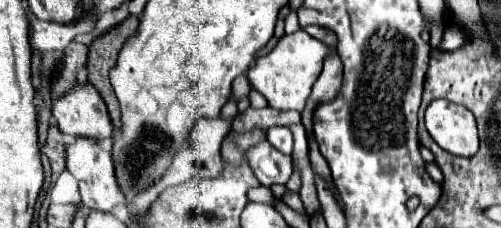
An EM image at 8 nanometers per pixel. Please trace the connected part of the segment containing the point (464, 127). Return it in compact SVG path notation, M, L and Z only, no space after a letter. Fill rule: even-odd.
M449 101L431 103L429 113L425 113L425 125L433 141L449 153L469 157L479 149L475 117L463 105Z

